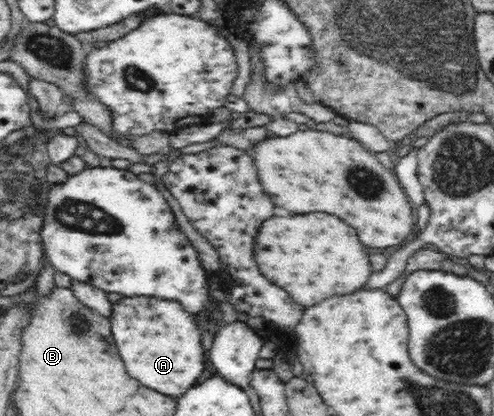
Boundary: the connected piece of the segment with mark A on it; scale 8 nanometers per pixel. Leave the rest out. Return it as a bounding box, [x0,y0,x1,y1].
[109,297,205,398]

